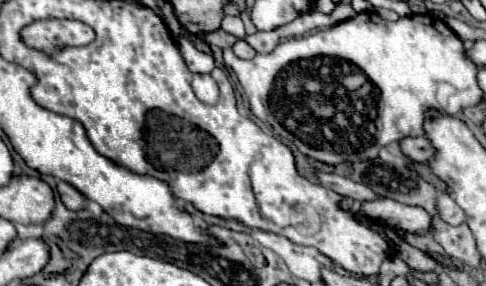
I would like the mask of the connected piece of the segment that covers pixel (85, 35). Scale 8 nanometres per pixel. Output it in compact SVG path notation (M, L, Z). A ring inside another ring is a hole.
M60 19L60 21L38 21L28 25L22 31L24 43L28 47L54 53L56 49L64 45L80 47L88 45L94 41L94 31L82 23L82 21L70 21L70 19Z

